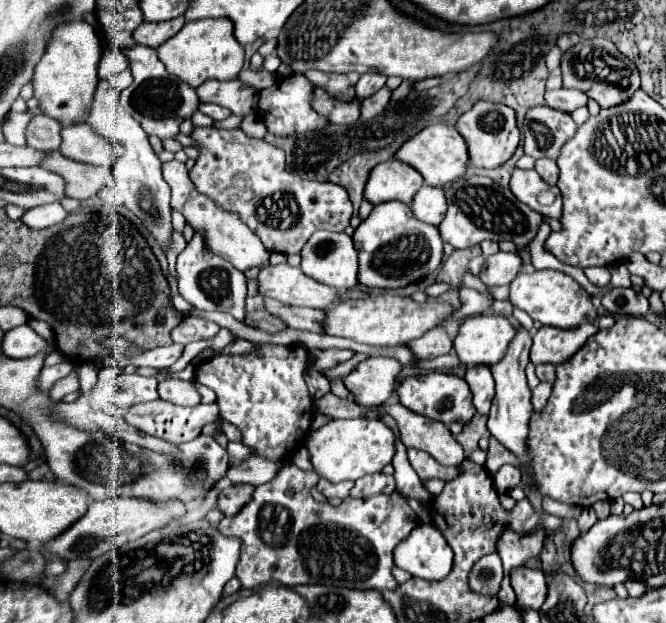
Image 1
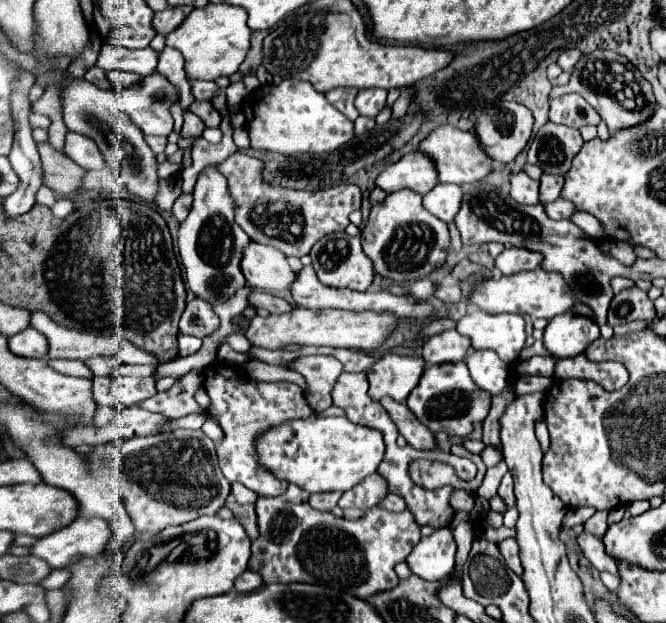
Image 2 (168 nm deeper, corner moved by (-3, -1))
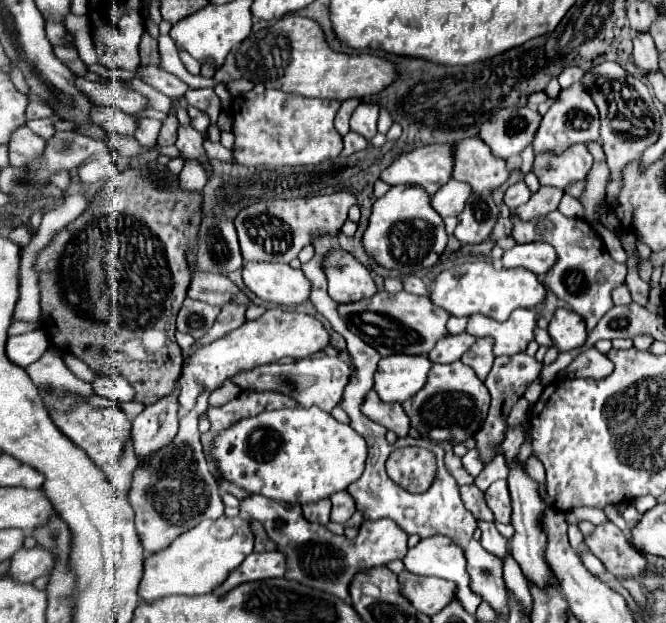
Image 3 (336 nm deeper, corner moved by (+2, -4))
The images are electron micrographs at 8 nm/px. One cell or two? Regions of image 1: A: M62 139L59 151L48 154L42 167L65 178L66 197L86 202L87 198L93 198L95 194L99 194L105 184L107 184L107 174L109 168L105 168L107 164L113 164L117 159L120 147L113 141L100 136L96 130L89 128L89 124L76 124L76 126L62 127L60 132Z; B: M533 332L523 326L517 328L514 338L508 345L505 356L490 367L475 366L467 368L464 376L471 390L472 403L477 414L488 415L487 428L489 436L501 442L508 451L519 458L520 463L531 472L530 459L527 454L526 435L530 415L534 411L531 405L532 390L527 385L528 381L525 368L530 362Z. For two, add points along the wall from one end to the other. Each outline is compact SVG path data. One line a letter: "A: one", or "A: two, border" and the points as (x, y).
A: two, border (58, 151), (76, 161), (83, 161), (92, 165), (102, 165), (104, 167)
B: two, border (490, 367), (489, 369), (495, 384), (495, 392), (488, 415)

